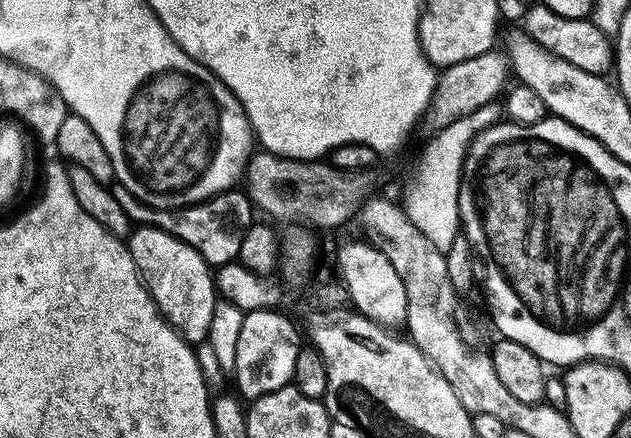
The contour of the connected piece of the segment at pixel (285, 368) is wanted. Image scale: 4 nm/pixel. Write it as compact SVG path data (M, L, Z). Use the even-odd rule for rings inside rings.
M275 309L249 311L244 314L241 337L237 339L237 357L233 374L238 394L244 400L259 399L265 393L288 386L294 380L297 353L301 343L295 340L295 327L289 320L278 315Z

